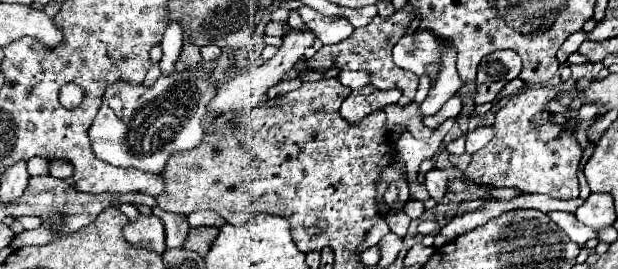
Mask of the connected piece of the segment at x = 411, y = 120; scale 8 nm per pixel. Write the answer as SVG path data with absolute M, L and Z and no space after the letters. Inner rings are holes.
M409 102L407 106L399 106L399 104L389 104L383 108L385 112L385 126L387 130L393 130L395 126L405 126L415 138L419 140L427 140L431 136L431 128L427 128L421 120L419 114L419 104L417 102Z

